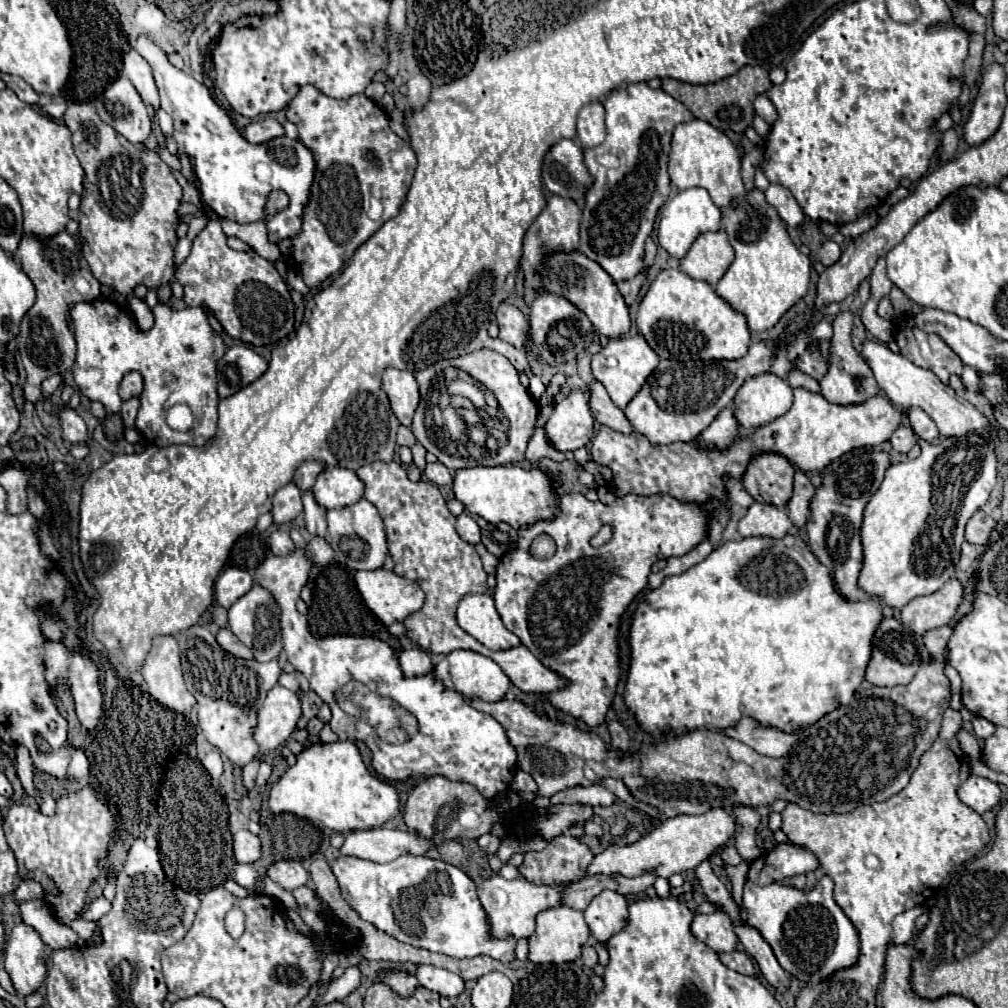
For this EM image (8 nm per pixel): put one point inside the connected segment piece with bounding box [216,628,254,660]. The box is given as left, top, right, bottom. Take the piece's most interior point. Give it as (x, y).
(230, 643)

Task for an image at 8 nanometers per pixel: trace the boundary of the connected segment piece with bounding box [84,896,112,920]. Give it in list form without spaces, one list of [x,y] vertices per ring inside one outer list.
[[[102,896],[102,898],[98,898],[98,900],[94,900],[90,906],[88,906],[88,910],[84,912],[84,918],[86,920],[98,920],[100,916],[104,916],[108,910],[110,910],[110,902]]]

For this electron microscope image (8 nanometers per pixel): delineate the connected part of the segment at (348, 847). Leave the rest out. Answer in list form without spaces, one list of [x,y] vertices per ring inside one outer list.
[[[372,828],[348,832],[340,852],[372,862],[392,862],[402,854],[424,856],[430,848],[434,848],[434,840],[422,838],[416,832]]]

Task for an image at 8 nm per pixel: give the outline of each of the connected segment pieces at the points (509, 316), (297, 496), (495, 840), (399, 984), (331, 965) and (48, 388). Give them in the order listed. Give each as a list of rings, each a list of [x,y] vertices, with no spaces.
[[[506,302],[500,304],[496,318],[500,326],[500,340],[510,342],[518,350],[530,348],[530,324],[516,306],[510,306]]]
[[[288,482],[286,486],[282,486],[274,494],[272,504],[274,504],[274,508],[272,508],[274,522],[276,524],[290,522],[302,512],[302,492],[300,492],[300,488],[294,482]]]
[[[486,832],[486,834],[482,834],[482,836],[480,836],[480,846],[482,846],[488,854],[496,854],[503,838],[504,837],[498,838],[498,836],[494,836],[494,834]]]
[[[402,970],[396,972],[386,972],[386,976],[382,978],[382,982],[390,984],[400,996],[410,996],[410,992],[414,992],[414,988],[418,986],[418,980],[414,974],[406,974]]]
[[[328,954],[324,960],[324,972],[322,972],[322,984],[330,982],[330,976],[334,972],[334,968],[338,966],[338,956],[336,954]]]
[[[58,374],[46,378],[46,380],[42,382],[42,392],[44,392],[44,396],[46,396],[46,398],[52,396],[52,392],[56,392],[62,384],[64,384],[64,380],[62,380],[62,376],[58,376]]]

